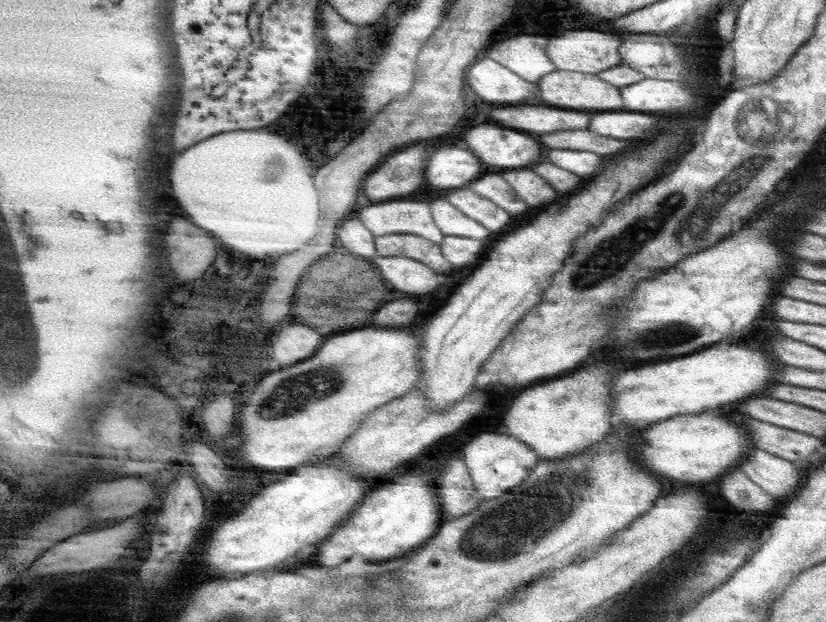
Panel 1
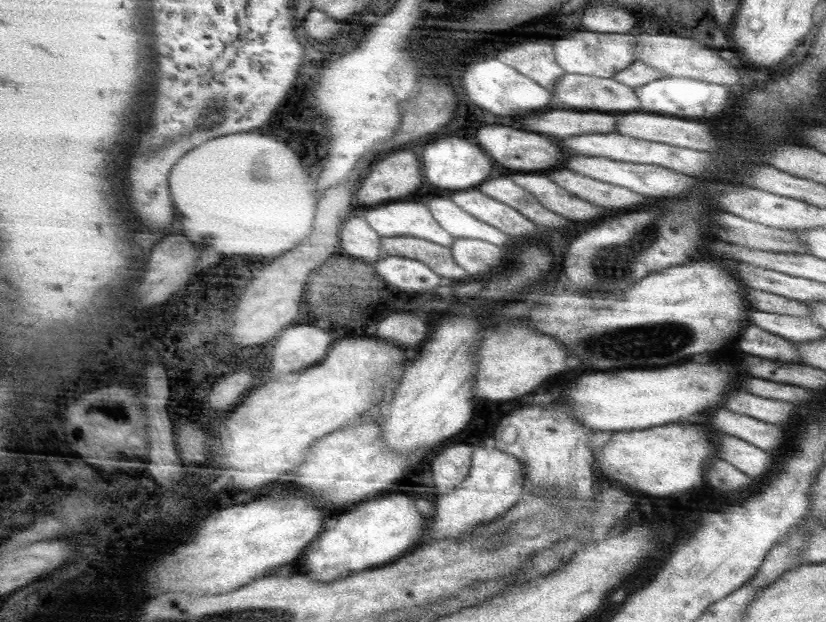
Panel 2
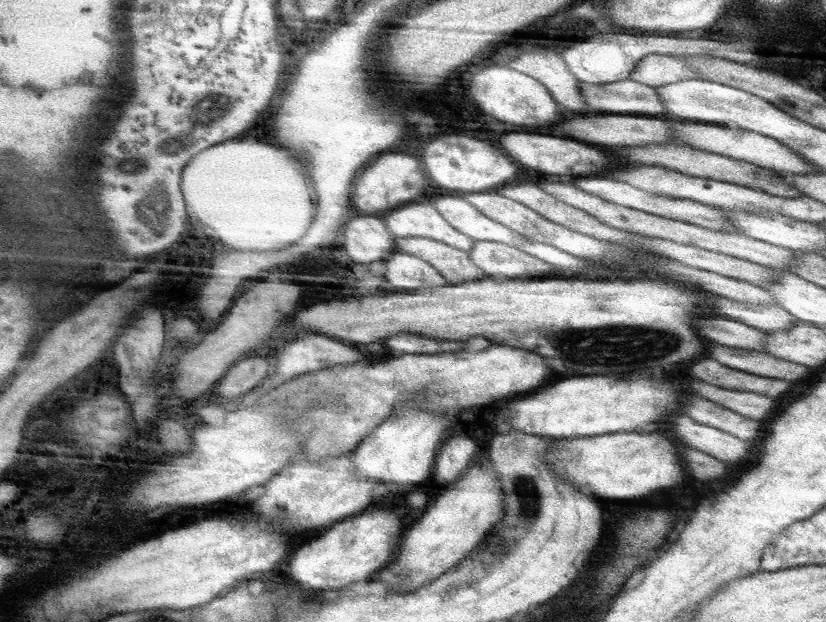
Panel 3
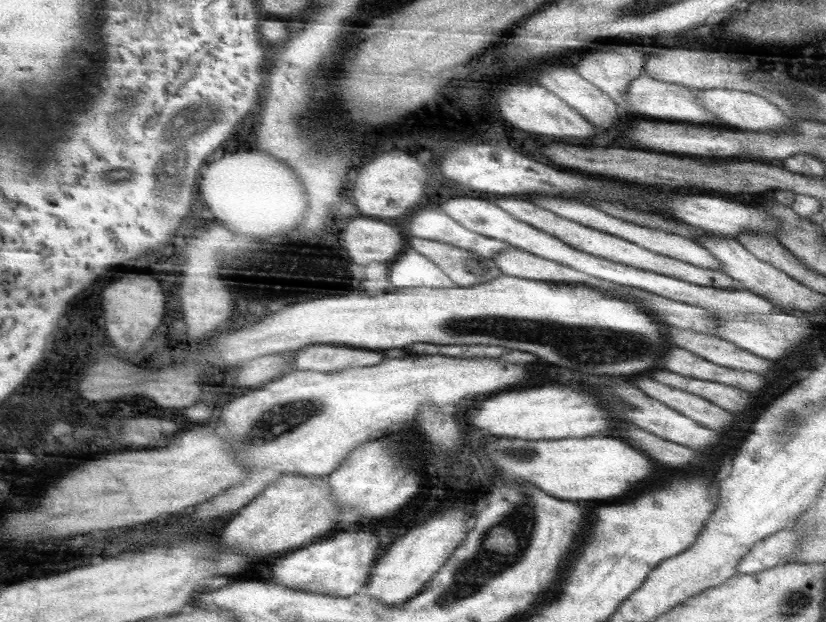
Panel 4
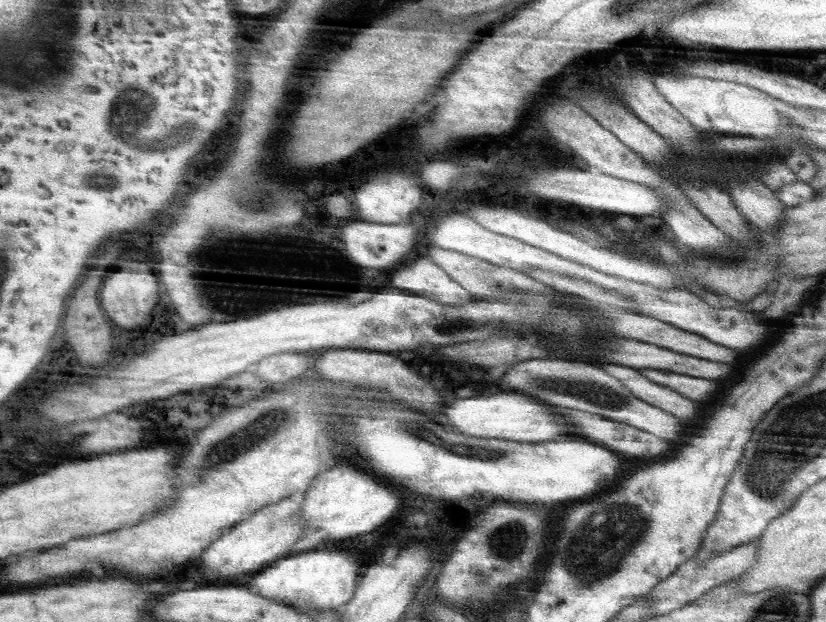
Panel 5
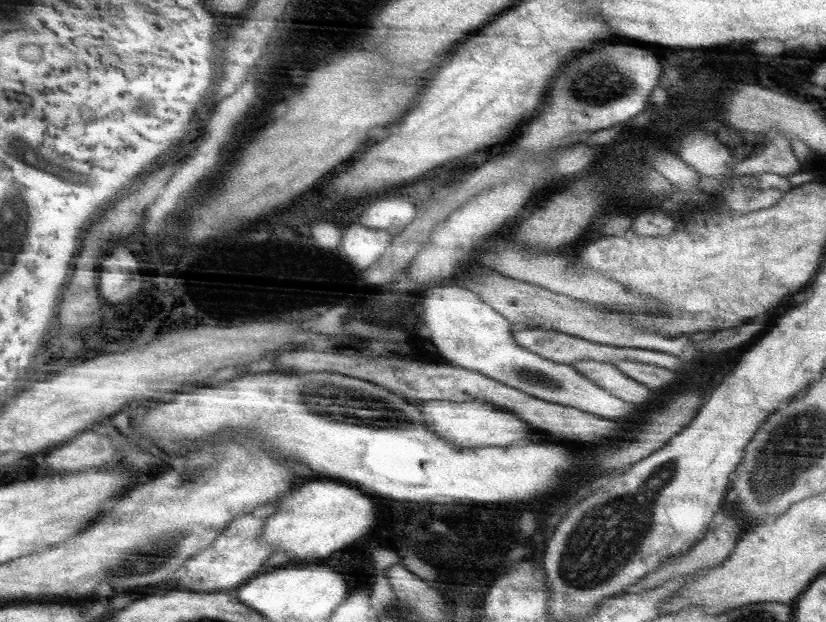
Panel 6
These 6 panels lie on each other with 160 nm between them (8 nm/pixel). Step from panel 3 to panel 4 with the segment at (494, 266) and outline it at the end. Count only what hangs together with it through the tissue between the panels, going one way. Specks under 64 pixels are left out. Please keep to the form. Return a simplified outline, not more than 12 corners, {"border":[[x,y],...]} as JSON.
{"border":[[511,247],[494,256],[503,275],[579,283],[607,282]]}

